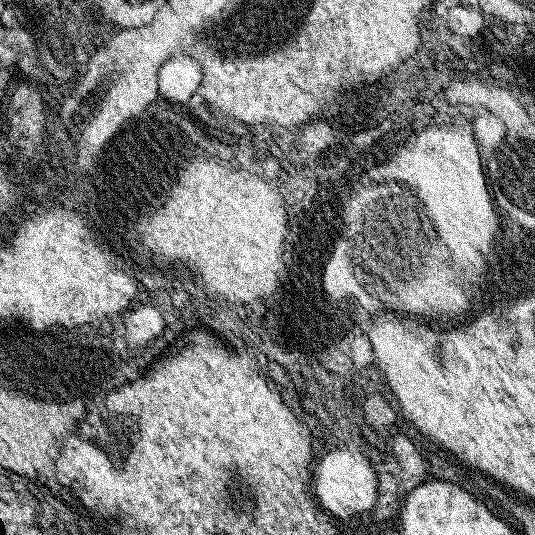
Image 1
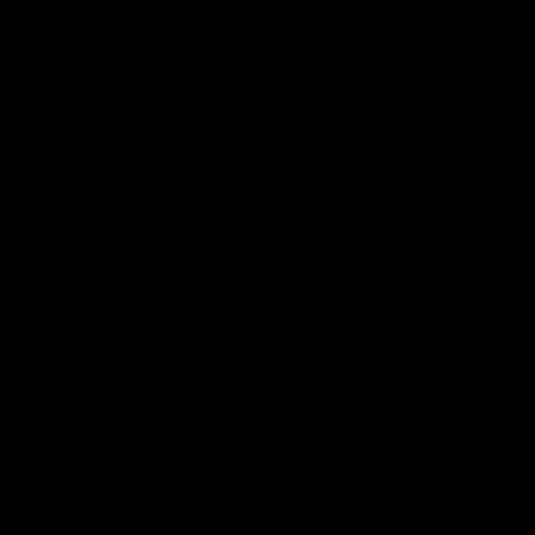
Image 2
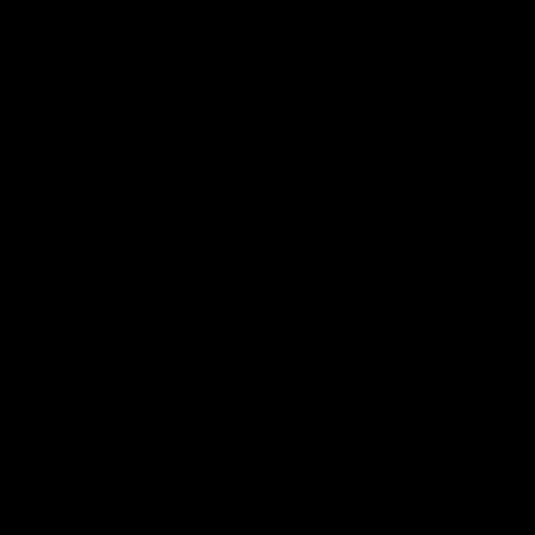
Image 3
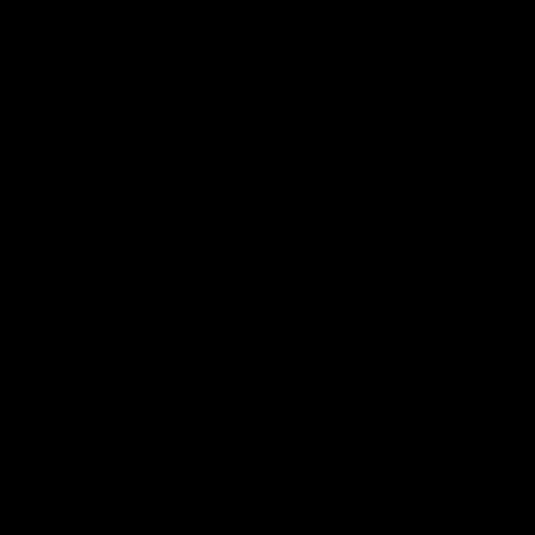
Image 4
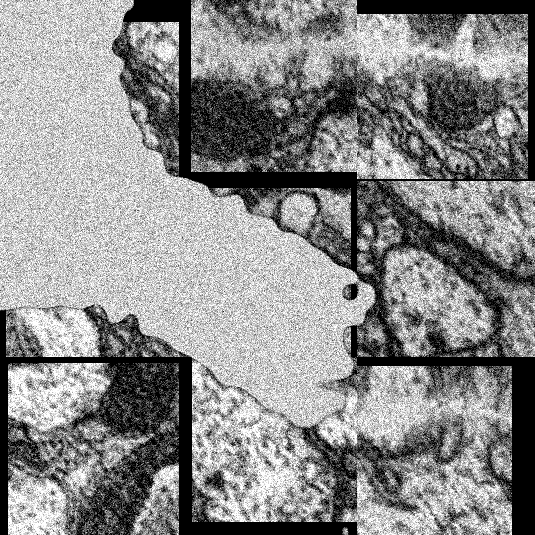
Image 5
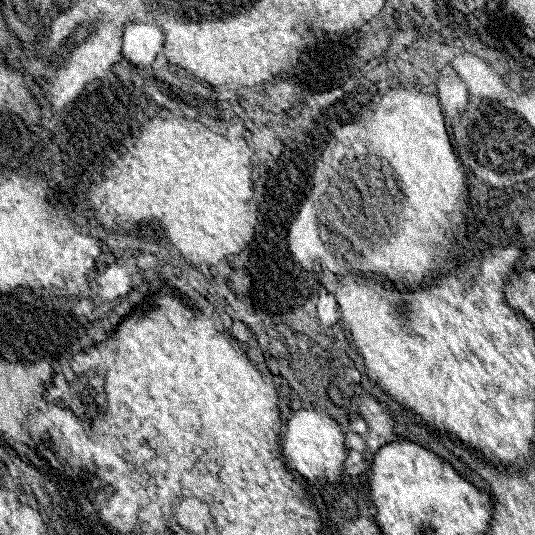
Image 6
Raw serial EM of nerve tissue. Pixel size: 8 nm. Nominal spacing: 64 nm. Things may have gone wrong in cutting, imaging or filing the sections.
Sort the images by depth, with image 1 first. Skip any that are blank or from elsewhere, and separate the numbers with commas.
1, 6, 5

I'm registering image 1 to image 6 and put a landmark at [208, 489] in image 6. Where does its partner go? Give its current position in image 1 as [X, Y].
[242, 529]

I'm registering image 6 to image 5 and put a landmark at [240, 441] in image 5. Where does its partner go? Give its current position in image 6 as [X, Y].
[220, 474]

